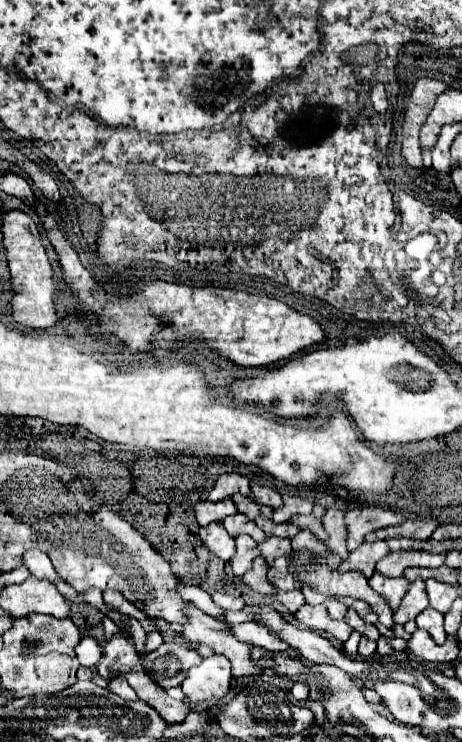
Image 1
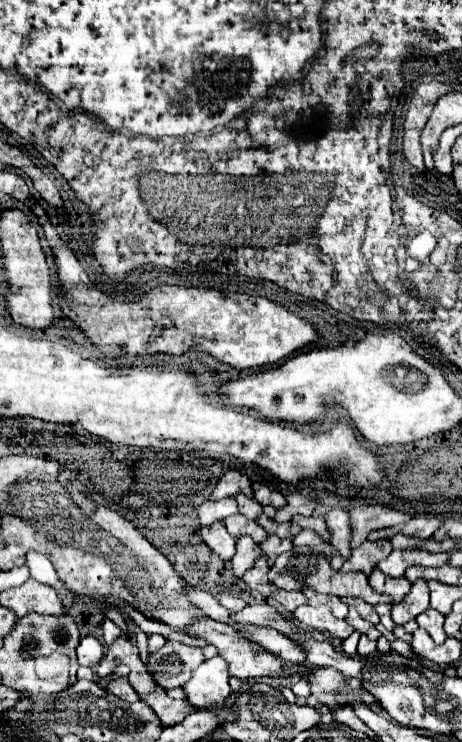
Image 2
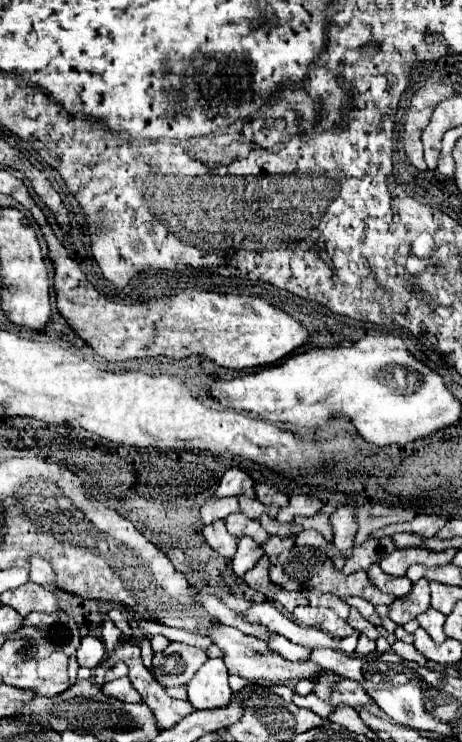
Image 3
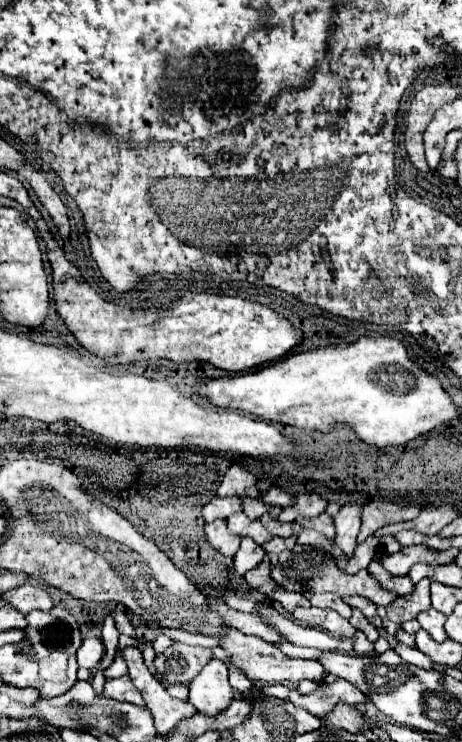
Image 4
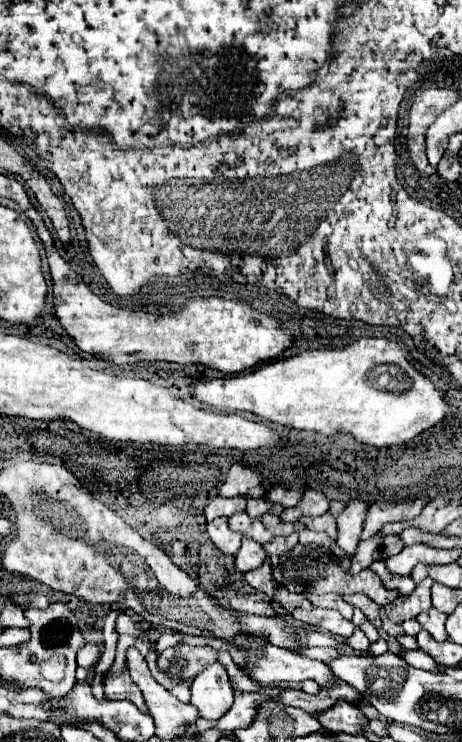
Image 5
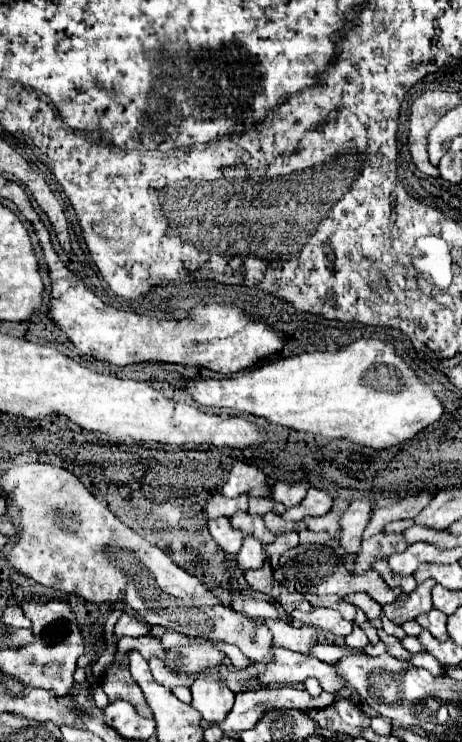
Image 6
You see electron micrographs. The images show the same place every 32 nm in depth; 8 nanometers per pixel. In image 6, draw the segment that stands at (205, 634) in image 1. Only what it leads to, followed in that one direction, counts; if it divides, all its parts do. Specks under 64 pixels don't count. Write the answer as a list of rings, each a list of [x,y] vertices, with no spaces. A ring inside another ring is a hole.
[[[274,648],[274,662],[268,662],[268,670],[262,676],[262,686],[268,684],[292,684],[292,682],[304,682],[306,678],[314,676],[320,680],[322,688],[330,694],[342,690],[346,684],[338,676],[334,664],[326,664],[314,656],[298,654],[286,648]]]

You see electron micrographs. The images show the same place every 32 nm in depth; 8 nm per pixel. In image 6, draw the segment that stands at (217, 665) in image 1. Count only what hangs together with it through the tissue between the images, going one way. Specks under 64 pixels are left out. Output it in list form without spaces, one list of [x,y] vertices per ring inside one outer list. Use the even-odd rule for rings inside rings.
[[[198,678],[192,686],[192,706],[202,714],[206,722],[220,724],[234,704],[234,692],[222,682],[210,678]]]

